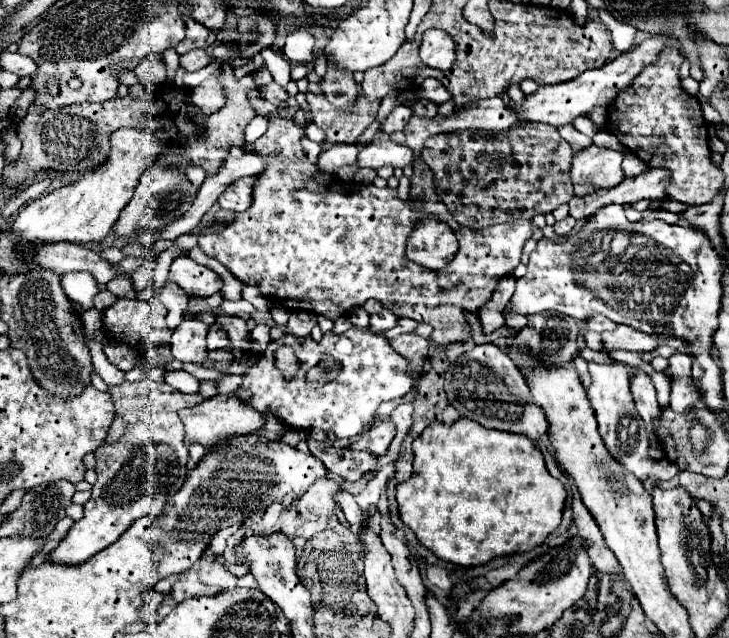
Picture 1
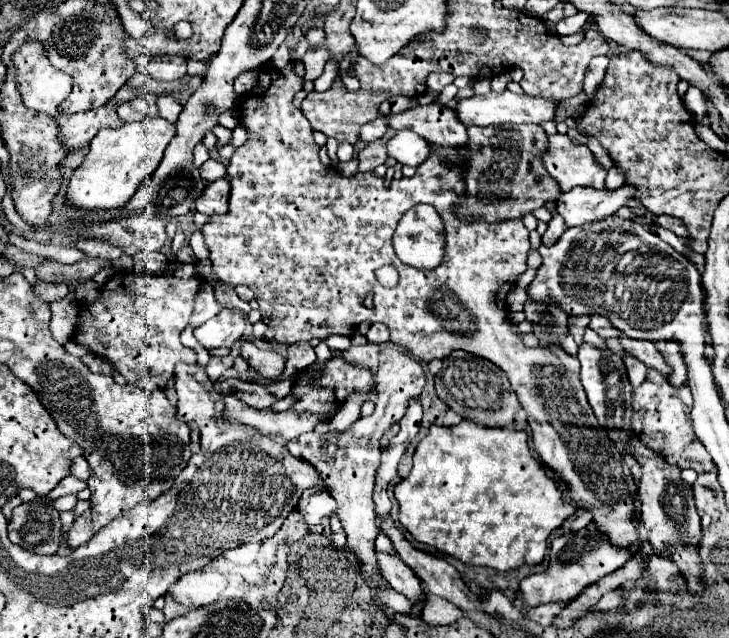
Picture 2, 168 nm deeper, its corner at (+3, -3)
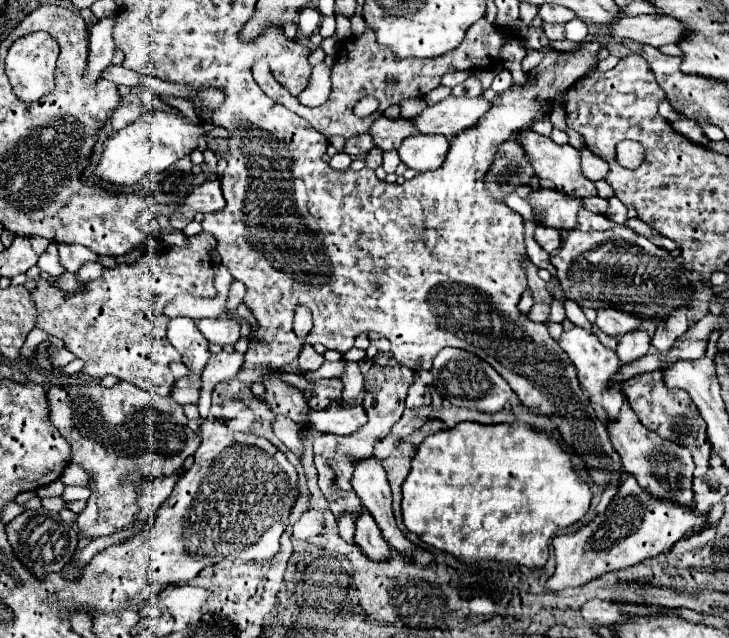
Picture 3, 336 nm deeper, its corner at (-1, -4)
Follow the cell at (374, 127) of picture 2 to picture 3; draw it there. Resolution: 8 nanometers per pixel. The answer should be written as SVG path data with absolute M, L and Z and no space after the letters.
M366 133L364 135L358 135L358 137L352 137L344 143L344 153L356 157L356 155L366 155L370 149L374 147L372 143L372 137L368 137Z

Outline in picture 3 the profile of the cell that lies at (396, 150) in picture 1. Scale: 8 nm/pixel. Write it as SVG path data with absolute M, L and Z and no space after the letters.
M410 135L400 145L398 153L406 167L414 171L438 169L448 153L448 139L444 135Z

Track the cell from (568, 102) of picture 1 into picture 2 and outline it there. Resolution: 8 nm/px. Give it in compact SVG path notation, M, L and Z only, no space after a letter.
M510 90L496 94L484 94L484 96L472 96L466 100L460 100L456 106L458 118L466 126L498 126L498 124L544 124L544 122L554 122L554 114L558 110L560 102L558 100L546 100L540 96L530 96L530 94L514 94Z

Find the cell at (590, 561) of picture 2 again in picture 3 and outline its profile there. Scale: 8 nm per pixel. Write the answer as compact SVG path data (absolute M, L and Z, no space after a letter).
M628 475L620 485L620 491L610 501L608 509L600 515L600 523L594 521L576 533L556 535L552 539L556 573L546 581L546 587L550 591L560 591L566 587L586 585L608 571L618 571L658 557L660 553L672 549L688 533L702 533L706 527L706 515L696 513L694 507L680 507L680 503L652 499L652 495L640 489L636 479Z

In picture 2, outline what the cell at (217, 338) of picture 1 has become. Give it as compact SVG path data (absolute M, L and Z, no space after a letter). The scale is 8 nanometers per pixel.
M224 308L216 318L194 328L194 336L206 350L232 348L234 342L238 342L244 336L244 328L246 328L244 314Z

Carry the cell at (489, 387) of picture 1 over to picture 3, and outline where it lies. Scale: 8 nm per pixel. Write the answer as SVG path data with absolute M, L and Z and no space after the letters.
M464 349L440 351L434 359L430 373L434 375L434 385L440 391L440 395L456 407L478 409L484 413L498 413L508 405L508 401L514 393L510 389L510 385L496 373L494 367L490 367L484 359L480 359L478 355L472 355Z

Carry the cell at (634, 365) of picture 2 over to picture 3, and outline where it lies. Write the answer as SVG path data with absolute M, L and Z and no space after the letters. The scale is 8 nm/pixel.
M630 331L620 339L616 347L616 355L622 363L630 363L646 355L648 349L650 349L650 335L646 331Z

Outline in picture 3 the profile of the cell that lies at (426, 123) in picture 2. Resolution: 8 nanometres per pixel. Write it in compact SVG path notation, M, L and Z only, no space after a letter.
M378 117L372 127L368 129L368 135L372 137L374 145L382 151L390 151L390 149L398 149L402 139L416 135L416 127L412 121L408 119L386 119L386 117Z

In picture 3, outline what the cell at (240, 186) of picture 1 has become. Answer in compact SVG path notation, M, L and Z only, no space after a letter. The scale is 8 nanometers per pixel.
M212 179L212 181L202 183L200 187L194 187L188 193L188 199L184 199L184 203L178 209L174 209L174 213L168 213L168 219L174 229L180 229L180 219L188 223L192 221L194 213L214 213L220 209L224 209L220 181Z

